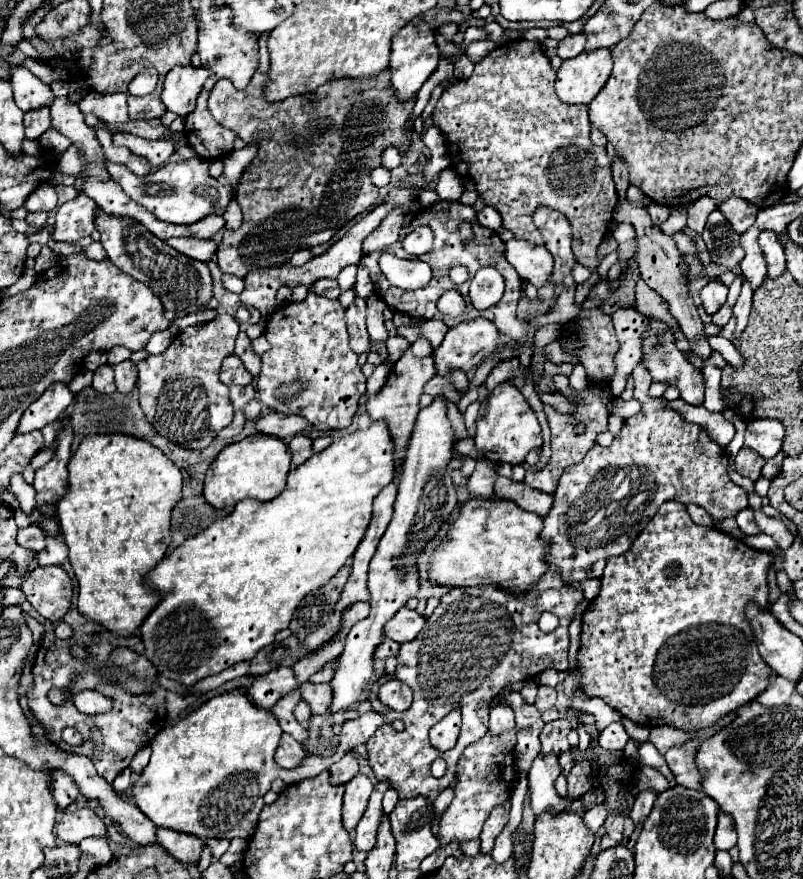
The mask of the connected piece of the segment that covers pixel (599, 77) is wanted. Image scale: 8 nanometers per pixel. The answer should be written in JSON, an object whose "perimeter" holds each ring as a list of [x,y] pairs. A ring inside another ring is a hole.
{"perimeter":[[[584,50],[562,62],[556,94],[566,104],[590,104],[612,72],[610,50]]]}

